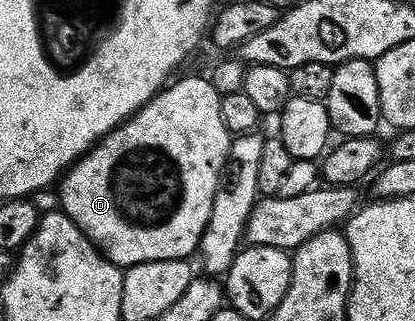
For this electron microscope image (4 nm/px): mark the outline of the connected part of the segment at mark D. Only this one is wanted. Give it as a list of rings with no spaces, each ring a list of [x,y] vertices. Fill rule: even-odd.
[[[184,77],[180,82],[169,84],[151,103],[141,109],[135,117],[120,125],[109,137],[104,137],[96,148],[92,149],[81,161],[64,175],[59,182],[60,205],[59,208],[71,219],[75,225],[94,242],[97,249],[108,258],[109,261],[121,267],[131,267],[150,263],[151,261],[183,261],[191,258],[200,248],[200,240],[210,223],[210,211],[214,207],[214,195],[218,191],[220,177],[224,173],[224,164],[228,153],[232,149],[233,134],[228,132],[226,123],[222,123],[222,103],[220,92],[212,86],[211,80],[204,77]]]

